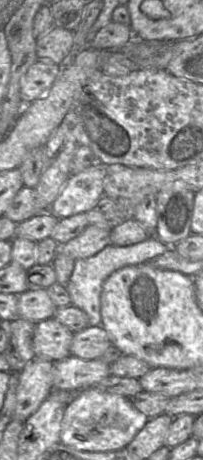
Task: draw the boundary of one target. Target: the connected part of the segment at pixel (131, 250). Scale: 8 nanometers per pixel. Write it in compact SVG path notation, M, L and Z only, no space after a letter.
M150 236L145 241L124 247L109 244L92 257L75 260L73 272L66 286L71 297L71 305L78 307L88 315L90 326L101 325L100 295L104 281L113 272L126 266L147 263L169 248L171 246L164 244L155 236Z

